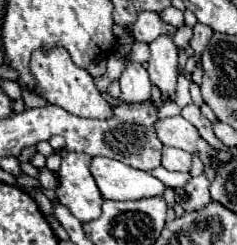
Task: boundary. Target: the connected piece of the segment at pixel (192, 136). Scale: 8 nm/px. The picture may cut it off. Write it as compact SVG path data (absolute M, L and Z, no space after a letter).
M181 115L157 119L155 133L163 145L179 147L179 149L189 151L189 153L199 153L203 163L209 165L209 159L213 155L213 147L205 139L201 139L199 131Z

